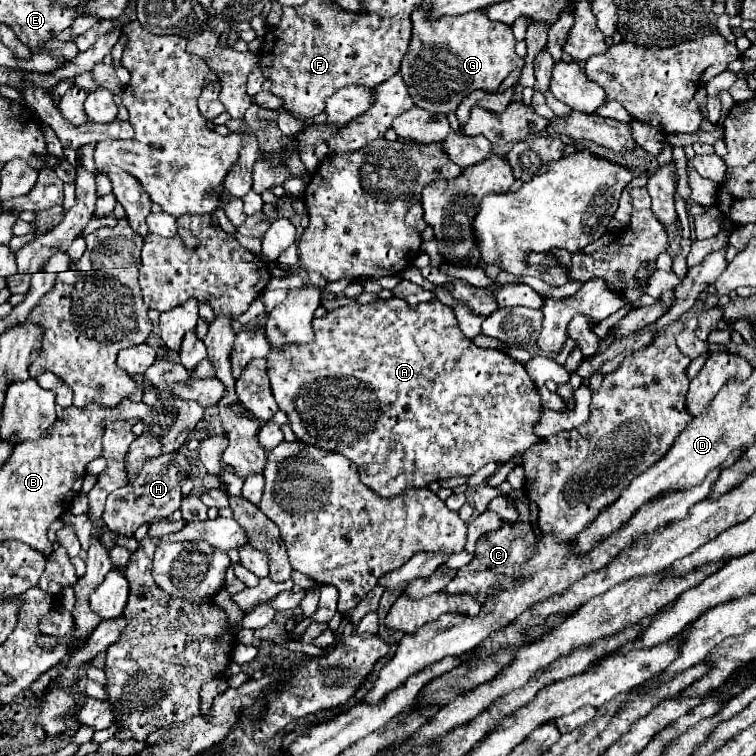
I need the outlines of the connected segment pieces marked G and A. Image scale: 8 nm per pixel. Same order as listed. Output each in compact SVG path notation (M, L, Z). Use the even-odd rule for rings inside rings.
M418 4L412 12L412 26L412 42L400 74L420 108L446 114L456 110L470 92L480 88L494 92L512 70L522 68L522 58L514 52L512 26L486 18L484 10L454 16L454 24L450 24L446 16L432 18L428 8Z
M396 296L388 300L376 298L376 302L360 304L360 306L348 304L348 306L332 310L324 318L314 318L312 328L316 336L314 342L304 346L290 344L282 352L272 350L268 354L268 378L270 378L270 388L276 398L276 404L282 412L286 412L288 424L300 442L318 446L328 452L338 452L346 456L348 460L352 460L358 466L360 480L372 490L376 490L380 496L398 496L410 488L428 488L432 482L440 482L452 476L472 476L484 464L488 462L504 464L514 452L526 450L540 440L534 428L540 422L544 406L540 400L540 392L536 384L532 382L532 378L528 376L526 368L502 350L486 350L476 346L472 340L468 340L458 326L454 310L442 304L440 300L424 302L424 304L418 304L416 308L410 308L406 300Z

